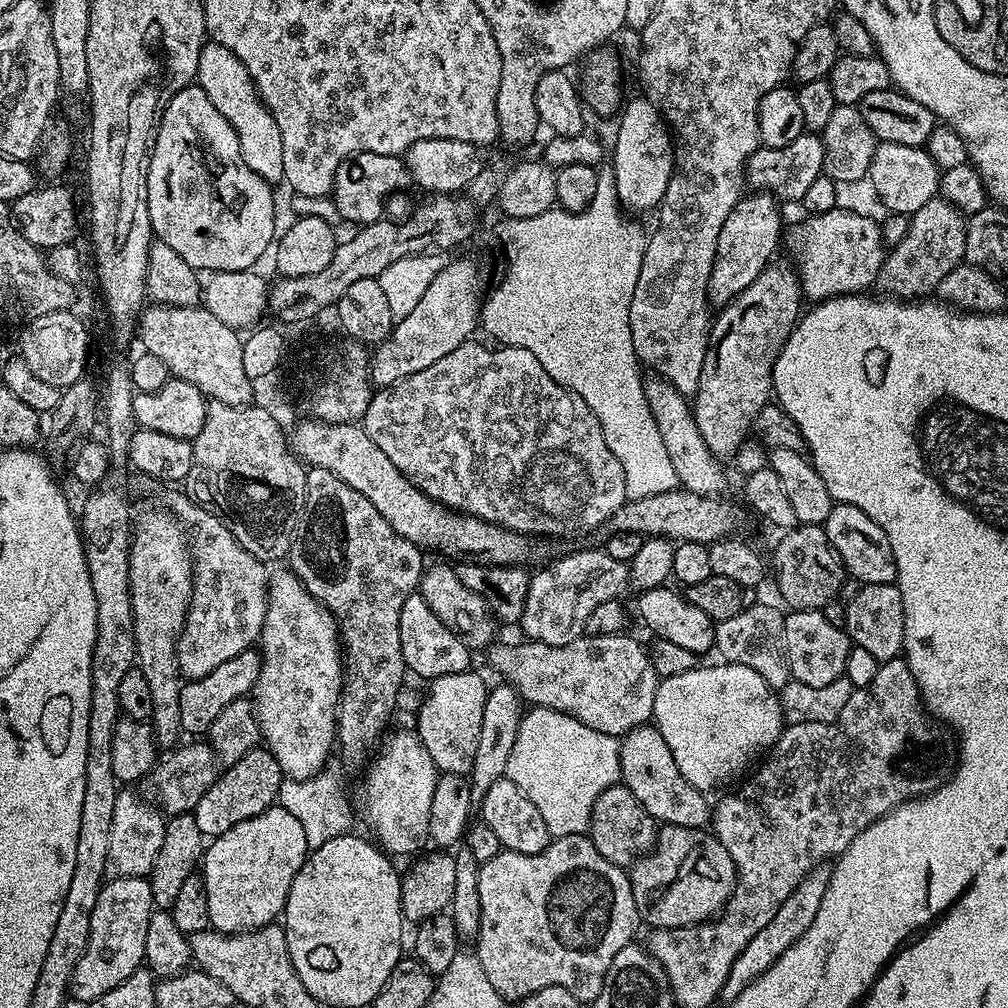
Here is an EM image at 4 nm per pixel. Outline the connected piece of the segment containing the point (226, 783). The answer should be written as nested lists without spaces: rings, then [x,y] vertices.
[[[257,746],[250,750],[250,754],[238,758],[238,762],[227,765],[216,777],[214,786],[210,786],[206,794],[202,794],[202,802],[198,802],[194,813],[198,830],[202,830],[205,838],[215,838],[226,834],[230,826],[238,826],[238,822],[246,822],[246,818],[262,814],[262,810],[277,803],[276,795],[280,792],[280,783],[285,783],[285,780],[274,754],[267,747]]]

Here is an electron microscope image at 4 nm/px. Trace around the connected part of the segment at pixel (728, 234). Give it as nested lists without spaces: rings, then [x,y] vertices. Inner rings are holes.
[[[759,190],[751,194],[741,195],[740,201],[726,214],[726,222],[722,222],[722,230],[718,234],[716,257],[712,266],[712,273],[708,279],[708,299],[713,305],[728,304],[758,274],[768,267],[776,247],[782,244],[782,228],[780,232],[780,208],[775,196]]]

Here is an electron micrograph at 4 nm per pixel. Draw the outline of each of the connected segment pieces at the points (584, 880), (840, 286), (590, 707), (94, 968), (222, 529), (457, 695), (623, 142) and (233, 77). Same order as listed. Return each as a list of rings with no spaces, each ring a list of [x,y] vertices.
[[[587,835],[549,839],[538,854],[502,850],[479,869],[480,925],[474,951],[486,978],[490,978],[490,986],[509,1002],[525,1000],[534,990],[546,986],[562,986],[581,1002],[598,998],[614,954],[633,943],[632,935],[642,924],[629,873],[619,864],[606,862]]]
[[[843,206],[817,216],[809,215],[805,224],[796,224],[786,232],[786,248],[809,301],[830,300],[834,296],[863,293],[875,285],[884,265],[886,245],[880,225],[860,212],[847,212]]]
[[[629,634],[618,636],[583,635],[566,646],[546,646],[535,642],[524,644],[493,643],[486,655],[494,671],[511,684],[521,701],[538,708],[553,708],[578,718],[590,730],[623,738],[630,730],[640,728],[653,719],[658,677],[648,657],[648,649]]]
[[[117,876],[105,883],[98,894],[98,902],[94,902],[94,914],[90,914],[90,938],[72,971],[70,992],[73,997],[76,995],[81,1002],[98,998],[106,994],[106,990],[114,990],[118,982],[126,982],[126,978],[130,978],[130,974],[134,974],[145,963],[146,926],[150,926],[153,911],[151,879],[143,876]]]
[[[187,495],[174,497],[170,508],[190,533],[192,550],[192,601],[176,643],[176,657],[181,677],[197,680],[259,641],[266,618],[270,572],[264,569],[265,561],[246,551],[219,518]]]
[[[474,670],[443,675],[429,683],[428,694],[418,710],[416,733],[439,773],[471,773],[478,748],[482,710],[485,708],[488,684]]]
[[[637,94],[632,101],[625,103],[619,109],[620,121],[615,121],[614,127],[618,130],[618,138],[610,148],[610,171],[616,183],[616,198],[625,209],[633,208],[636,212],[644,212],[647,208],[655,209],[660,199],[666,194],[666,186],[670,182],[674,171],[674,140],[670,129],[664,122],[660,111],[651,104],[648,97]]]
[[[208,42],[200,51],[195,83],[206,90],[210,102],[218,106],[218,114],[234,126],[246,166],[250,166],[250,170],[254,170],[254,174],[261,176],[268,184],[279,185],[284,178],[282,134],[278,131],[278,122],[274,122],[270,110],[256,92],[256,83],[250,78],[246,66],[242,66],[242,62],[238,62],[236,55],[226,50],[226,46]]]

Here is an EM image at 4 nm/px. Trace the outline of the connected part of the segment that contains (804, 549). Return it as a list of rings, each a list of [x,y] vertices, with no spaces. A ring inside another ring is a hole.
[[[800,524],[789,528],[776,544],[770,560],[770,572],[776,575],[776,588],[780,596],[792,610],[811,608],[823,609],[824,605],[833,603],[840,592],[840,583],[846,580],[842,571],[840,558],[828,544],[823,527],[818,524]]]

